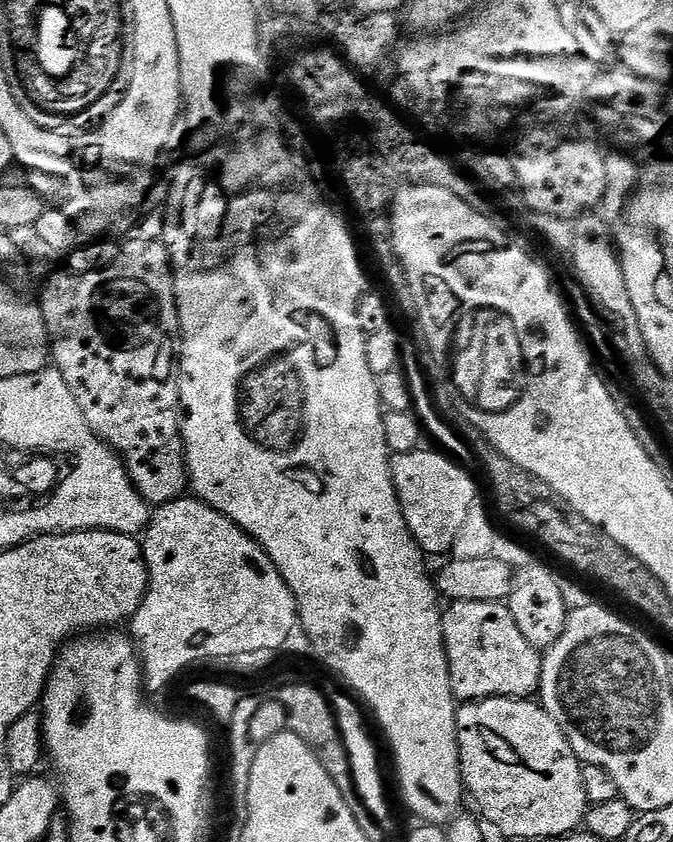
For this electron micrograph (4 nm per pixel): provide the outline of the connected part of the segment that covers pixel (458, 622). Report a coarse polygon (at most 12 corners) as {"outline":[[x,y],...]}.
{"outline":[[449,603],[457,701],[539,693],[541,653],[507,603]]}

